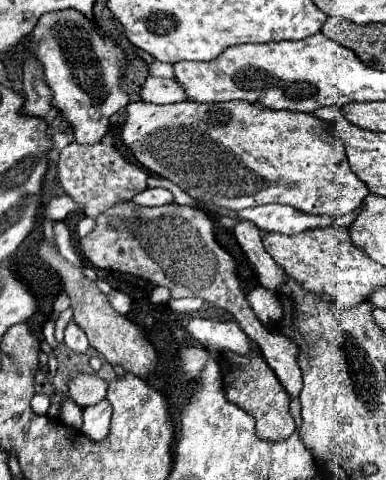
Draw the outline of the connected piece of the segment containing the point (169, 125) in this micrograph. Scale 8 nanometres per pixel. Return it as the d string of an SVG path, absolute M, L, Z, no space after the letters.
M144 100L126 106L126 124L122 128L124 146L136 160L162 178L178 184L186 194L206 204L226 210L244 210L260 204L288 204L306 214L330 214L334 218L356 210L370 194L368 186L350 170L344 142L334 136L332 126L304 112L270 110L260 104L240 100L198 104L192 100L178 104L150 104Z

